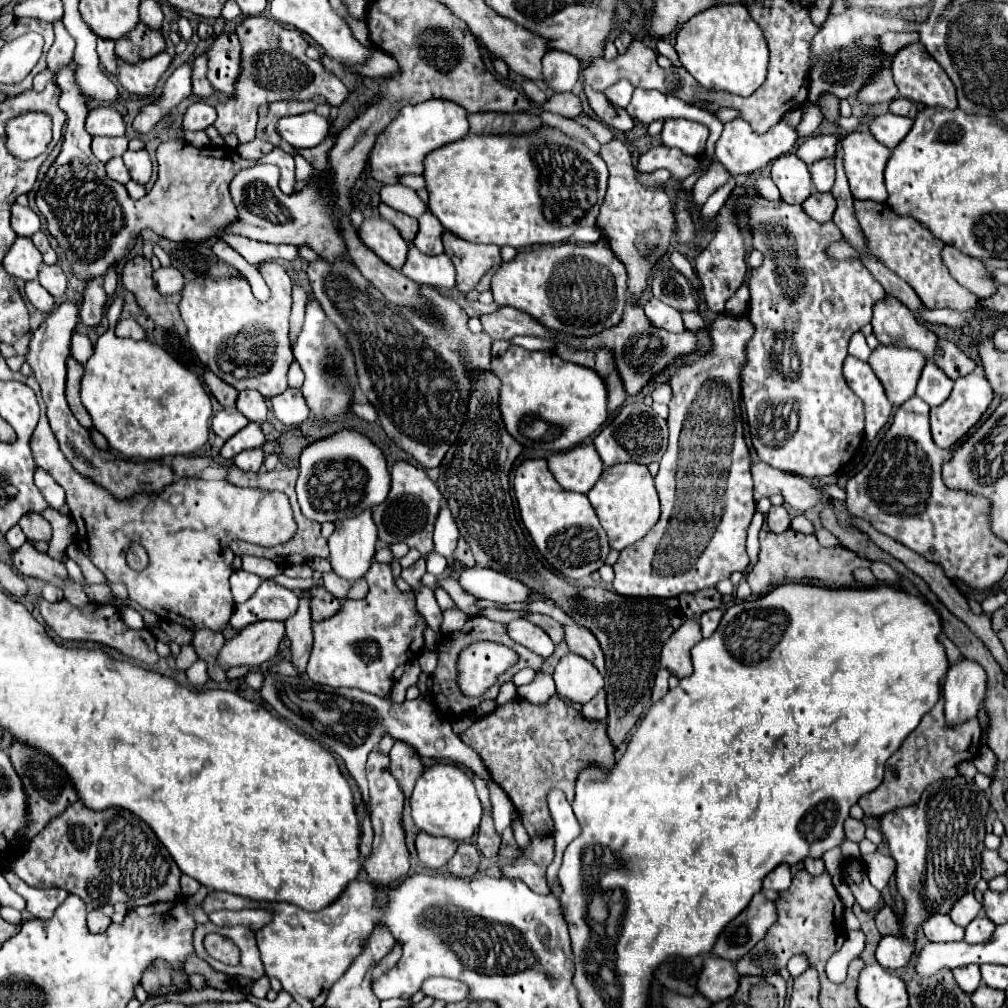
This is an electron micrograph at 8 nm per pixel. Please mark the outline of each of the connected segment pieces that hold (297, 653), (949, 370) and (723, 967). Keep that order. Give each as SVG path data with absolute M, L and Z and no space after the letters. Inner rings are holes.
M301 589L299 591L299 609L295 615L291 615L285 621L287 627L287 637L291 641L291 653L293 653L293 665L299 667L299 671L305 671L313 637L311 637L311 589Z
M941 339L941 347L943 347L943 355L935 359L935 365L939 369L943 369L943 373L949 379L959 379L959 377L975 371L977 363L973 359L969 359L955 343Z
M709 955L703 963L703 971L697 981L697 993L709 999L711 1003L723 1001L737 991L739 975L735 963Z

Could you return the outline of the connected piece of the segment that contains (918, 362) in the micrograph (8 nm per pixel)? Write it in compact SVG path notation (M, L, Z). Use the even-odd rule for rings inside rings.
M879 345L869 357L869 365L885 387L891 405L899 407L915 395L925 357L915 349Z

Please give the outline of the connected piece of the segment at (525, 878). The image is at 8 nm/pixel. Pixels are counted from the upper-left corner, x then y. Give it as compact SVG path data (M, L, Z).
M533 837L527 853L529 857L523 855L513 865L503 865L503 875L521 879L531 891L539 895L549 895L549 887L545 881L545 869L555 857L553 837Z

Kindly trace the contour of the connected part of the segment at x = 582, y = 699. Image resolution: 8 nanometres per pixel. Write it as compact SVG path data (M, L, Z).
M569 653L565 655L553 673L557 693L573 703L585 705L599 689L603 689L603 675L583 657Z

